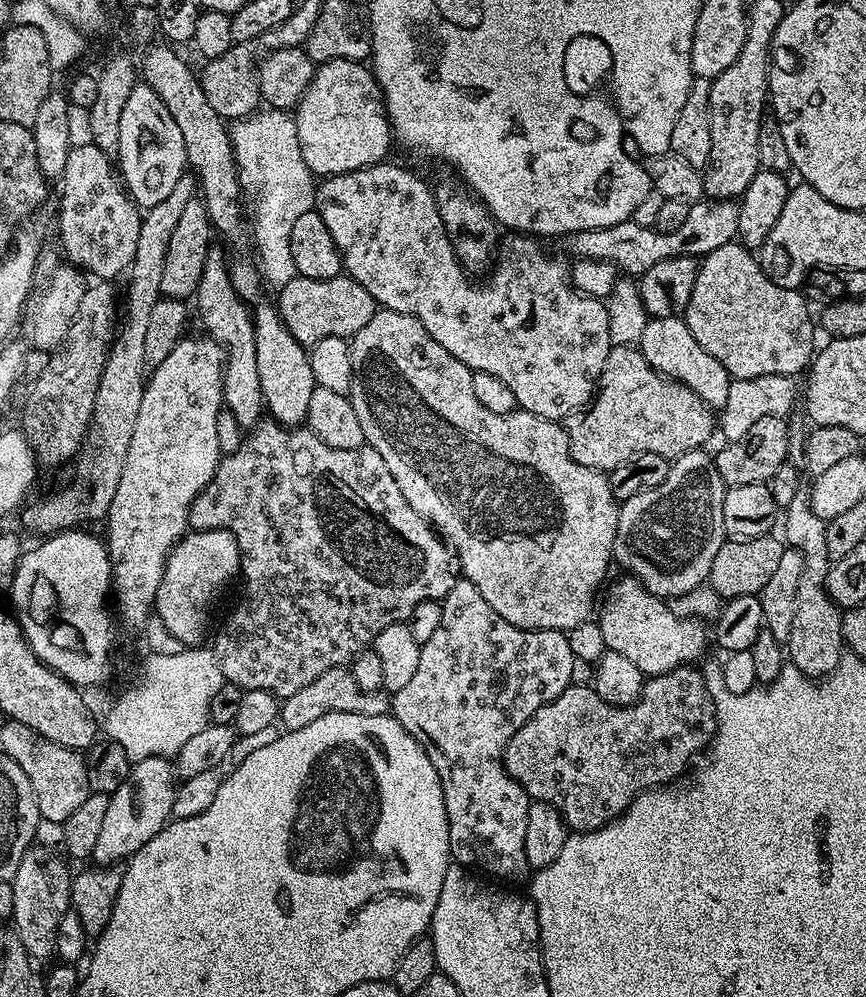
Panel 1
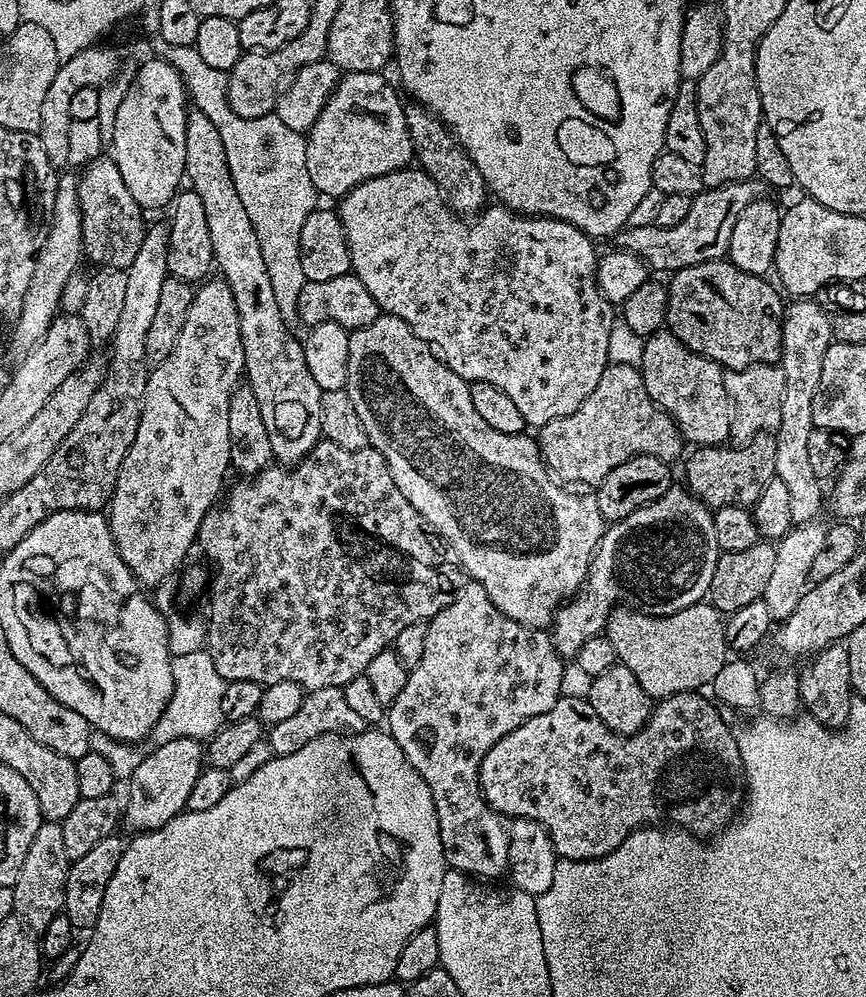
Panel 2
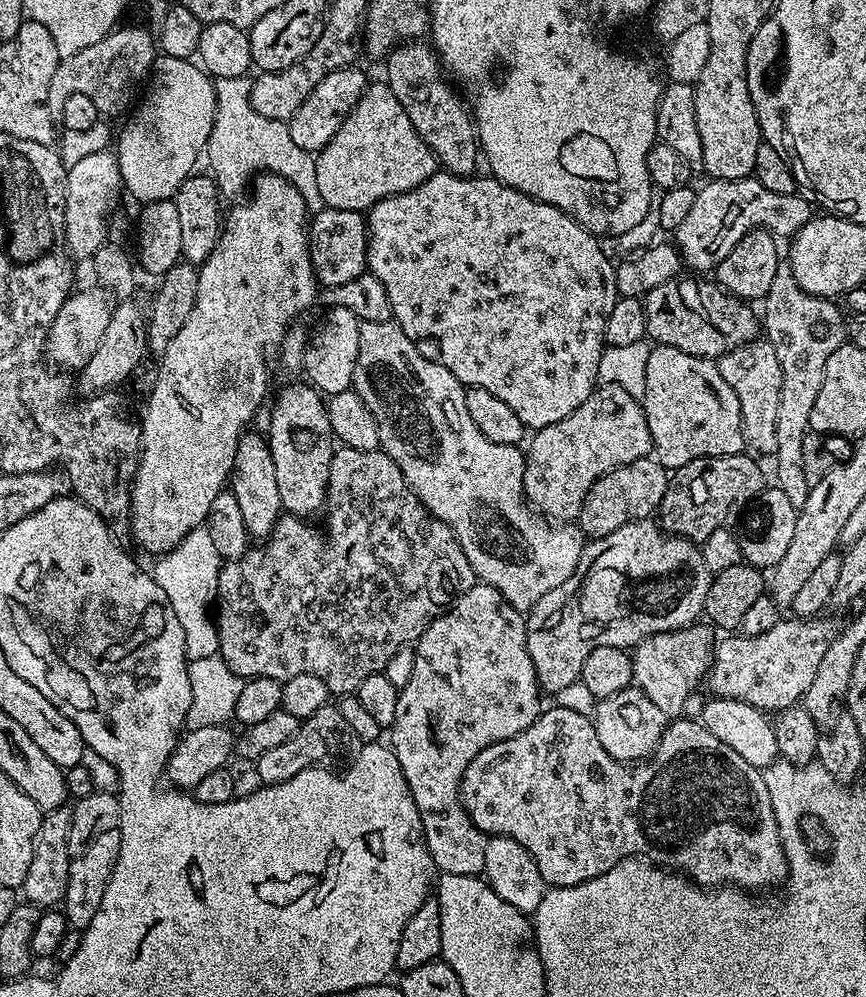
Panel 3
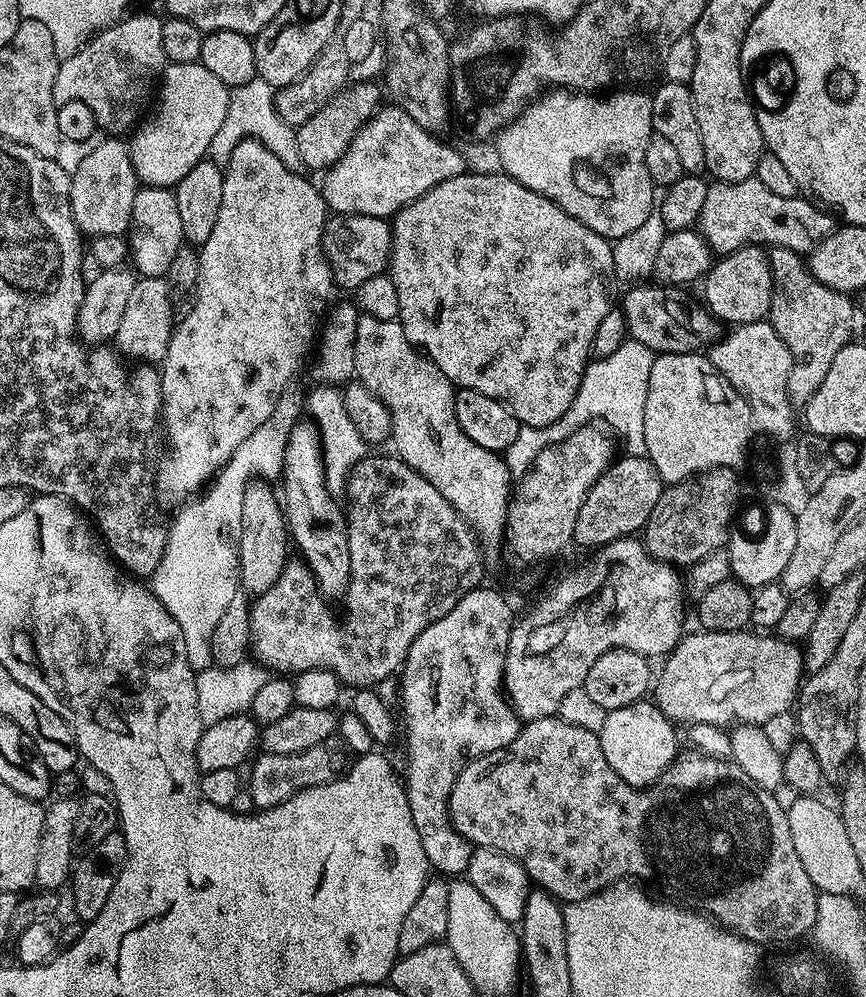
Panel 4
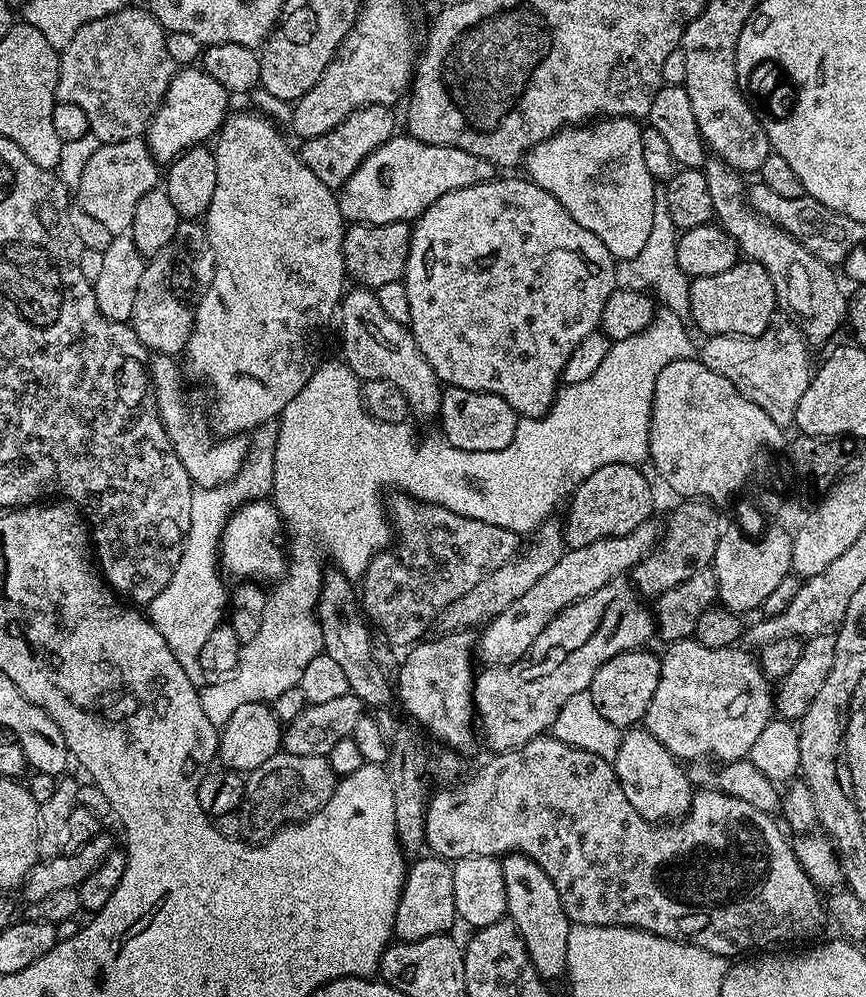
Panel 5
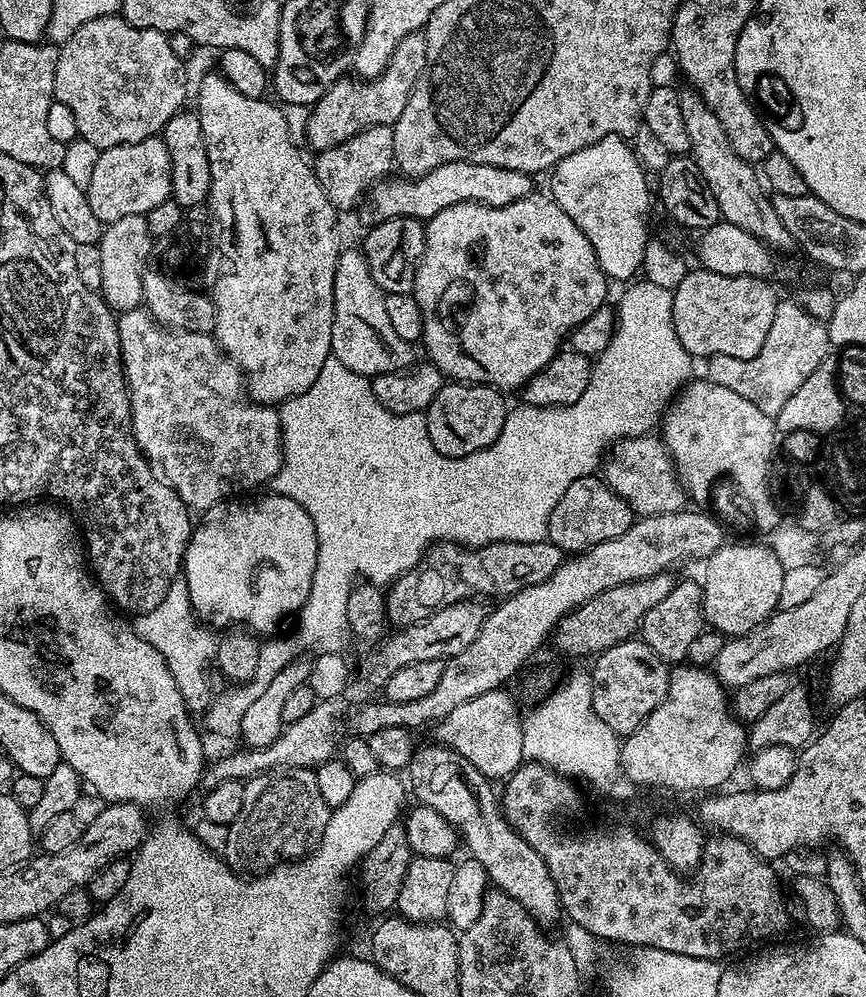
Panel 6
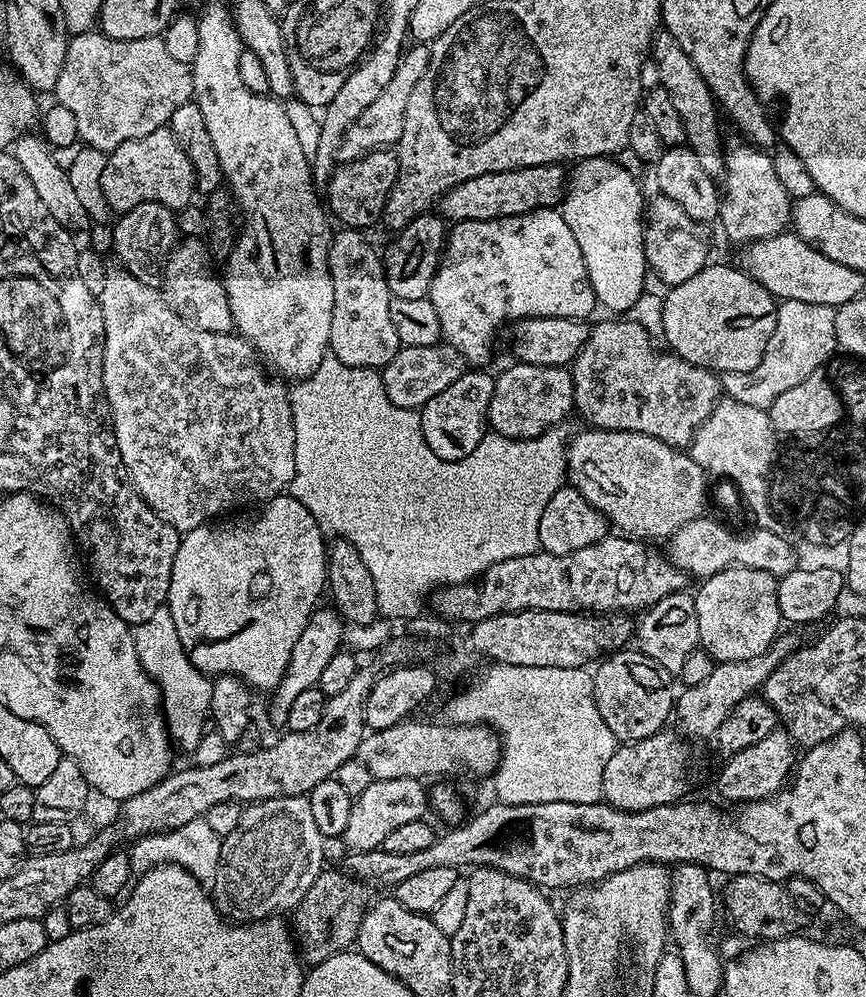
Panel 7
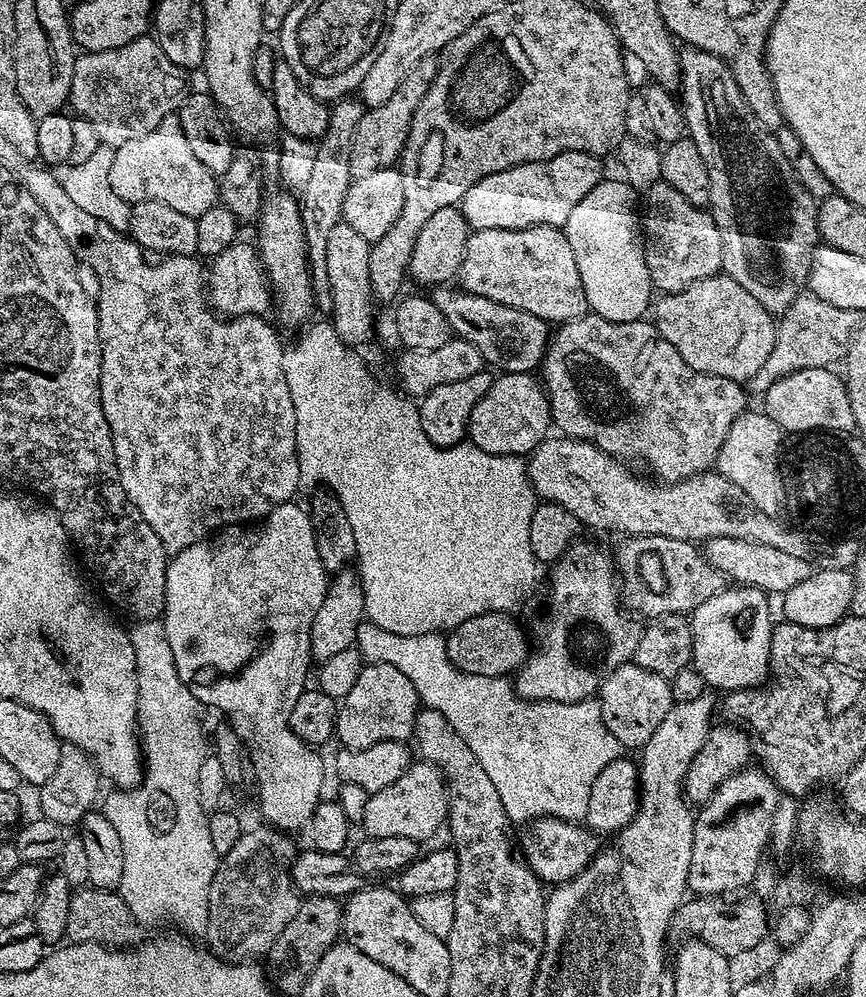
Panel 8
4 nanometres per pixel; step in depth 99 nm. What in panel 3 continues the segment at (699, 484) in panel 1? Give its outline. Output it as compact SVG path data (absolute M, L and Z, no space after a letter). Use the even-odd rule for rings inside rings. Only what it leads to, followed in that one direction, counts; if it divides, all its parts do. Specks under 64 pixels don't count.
M655 519L635 520L614 534L595 537L585 543L584 553L570 578L562 586L554 586L550 594L542 594L526 616L528 653L534 662L536 681L545 693L555 694L581 679L583 662L592 650L612 646L625 650L637 646L652 635L678 631L701 619L704 603L714 573L708 569L701 545L665 532Z

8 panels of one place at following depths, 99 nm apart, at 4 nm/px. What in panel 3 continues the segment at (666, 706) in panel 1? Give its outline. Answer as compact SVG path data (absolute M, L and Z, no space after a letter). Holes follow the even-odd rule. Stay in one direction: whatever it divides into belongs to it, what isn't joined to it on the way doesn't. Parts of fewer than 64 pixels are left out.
M552 706L549 712L548 709L541 711L540 717L530 726L526 726L526 730L494 746L486 746L486 750L478 753L470 762L470 766L466 766L464 779L460 782L460 798L464 809L468 811L474 826L478 826L478 830L482 830L489 837L509 836L522 846L526 846L526 850L532 855L542 874L545 885L554 888L574 886L595 876L601 876L606 870L614 867L619 860L647 858L651 863L668 870L675 870L701 886L731 886L737 890L747 890L752 894L759 893L759 888L778 887L779 889L788 879L788 859L782 846L774 806L770 802L770 790L766 790L763 771L746 762L737 751L716 738L699 719L686 719L673 719L665 727L656 751L647 760L631 764L616 760L606 752L602 742L598 742L595 723L589 717L576 714L574 710Z

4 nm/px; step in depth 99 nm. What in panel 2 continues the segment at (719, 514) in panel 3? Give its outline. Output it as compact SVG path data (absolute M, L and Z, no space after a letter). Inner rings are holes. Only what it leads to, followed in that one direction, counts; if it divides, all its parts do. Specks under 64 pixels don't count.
M772 434L756 436L748 444L739 446L700 446L688 461L685 459L684 476L686 487L693 496L699 496L709 508L715 510L722 506L755 504L762 486L770 482L776 474L774 450L776 437Z

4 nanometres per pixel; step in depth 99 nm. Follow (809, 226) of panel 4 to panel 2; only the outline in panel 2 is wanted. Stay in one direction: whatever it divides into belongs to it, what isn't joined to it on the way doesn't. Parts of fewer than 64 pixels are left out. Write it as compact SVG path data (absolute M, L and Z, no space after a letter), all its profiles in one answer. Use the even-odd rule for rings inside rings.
M756 178L705 188L692 197L686 219L678 222L678 226L658 226L655 223L625 227L616 233L614 240L619 247L627 248L630 254L642 258L653 273L671 274L702 262L719 260L730 246L730 233L734 230L734 222L738 222L738 214L742 214L750 202L761 199L765 192L765 185Z

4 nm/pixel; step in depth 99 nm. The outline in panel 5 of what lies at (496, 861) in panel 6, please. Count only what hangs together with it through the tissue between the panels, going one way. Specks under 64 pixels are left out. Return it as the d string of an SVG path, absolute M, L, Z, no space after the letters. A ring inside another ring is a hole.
M508 853L501 859L501 864L503 881L506 882L507 915L522 934L531 964L545 980L563 977L567 971L566 949L572 923L565 913L554 882L536 862L520 853Z

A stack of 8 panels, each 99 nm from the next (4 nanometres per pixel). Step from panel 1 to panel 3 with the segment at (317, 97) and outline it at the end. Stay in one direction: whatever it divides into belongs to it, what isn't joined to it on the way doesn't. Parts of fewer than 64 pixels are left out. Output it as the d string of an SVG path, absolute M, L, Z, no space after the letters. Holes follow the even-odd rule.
M386 82L369 83L368 88L358 98L354 110L342 122L338 134L315 157L317 166L317 182L319 193L325 205L338 210L354 210L363 213L386 196L400 194L406 190L417 188L426 178L430 178L438 170L436 155L422 142L418 130L414 130L414 122L406 118L406 110L402 110L402 102L394 98L394 90Z

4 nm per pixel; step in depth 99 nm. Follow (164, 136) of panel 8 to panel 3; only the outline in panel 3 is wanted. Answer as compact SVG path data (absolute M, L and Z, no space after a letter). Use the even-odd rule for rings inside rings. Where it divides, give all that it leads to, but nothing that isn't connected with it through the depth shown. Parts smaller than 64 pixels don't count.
M105 150L100 153L87 155L73 165L66 168L66 190L64 191L64 243L66 251L73 261L93 256L99 248L109 239L108 236L108 211L116 200L116 195L121 195L120 167L116 161L116 153Z

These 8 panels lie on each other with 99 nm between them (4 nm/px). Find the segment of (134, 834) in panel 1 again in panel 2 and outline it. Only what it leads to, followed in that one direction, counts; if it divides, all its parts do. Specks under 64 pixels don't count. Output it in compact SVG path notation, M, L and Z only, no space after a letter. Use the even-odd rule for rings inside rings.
M174 738L165 744L157 743L155 747L153 752L145 751L141 755L138 766L126 780L128 800L126 796L122 804L122 820L136 834L166 826L166 822L185 811L190 790L194 790L198 774L206 767L206 748L199 739Z

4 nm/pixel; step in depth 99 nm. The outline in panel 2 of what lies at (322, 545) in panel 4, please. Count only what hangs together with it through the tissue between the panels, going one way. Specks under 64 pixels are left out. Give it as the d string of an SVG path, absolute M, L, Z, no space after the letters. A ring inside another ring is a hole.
M191 109L186 126L186 162L184 175L191 191L202 198L202 207L206 210L206 222L210 225L210 246L212 259L217 273L230 286L230 294L234 294L234 306L238 310L238 326L242 334L242 350L244 351L244 376L247 387L254 390L254 398L258 398L258 410L262 410L262 422L266 422L266 434L270 434L272 455L281 465L296 466L304 457L314 450L314 446L322 439L322 392L318 382L314 382L310 369L306 367L306 354L303 343L295 336L297 333L288 328L282 320L281 311L274 299L273 287L270 284L269 271L263 262L258 237L250 224L249 215L238 198L238 191L231 178L227 165L226 151L214 123L201 110Z

